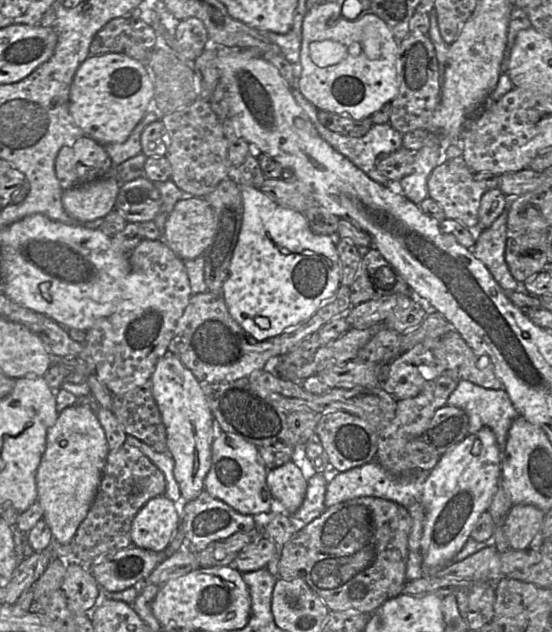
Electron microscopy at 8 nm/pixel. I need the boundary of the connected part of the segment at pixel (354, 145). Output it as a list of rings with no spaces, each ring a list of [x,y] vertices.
[[[299,89],[292,90],[292,94],[297,103],[302,107],[311,122],[314,124],[320,136],[327,141],[336,151],[347,157],[356,167],[362,170],[370,179],[384,186],[390,186],[388,179],[380,174],[376,168],[378,161],[382,160],[384,156],[400,149],[402,146],[403,134],[396,130],[390,123],[375,124],[362,137],[350,137],[340,133],[331,131],[318,119],[318,110],[309,102],[301,93]]]

